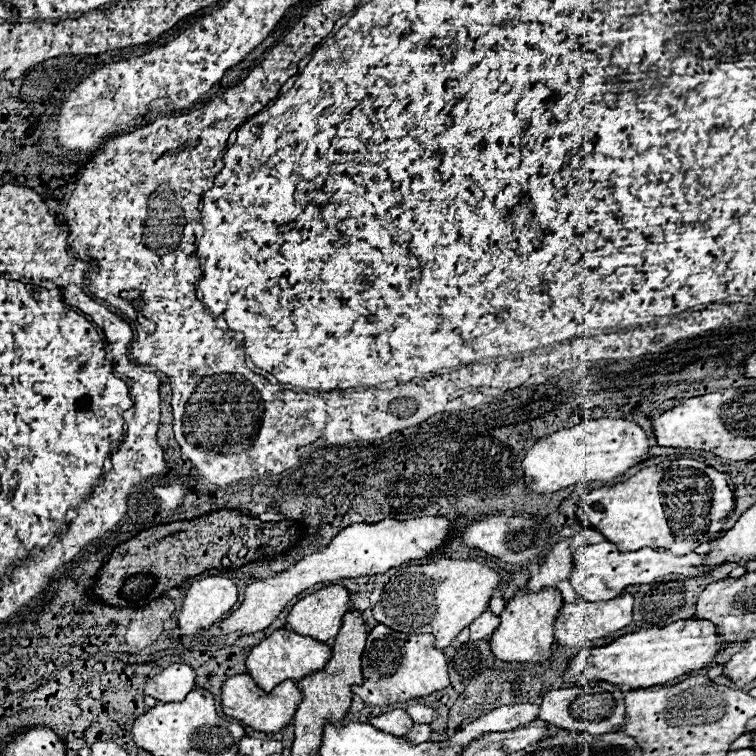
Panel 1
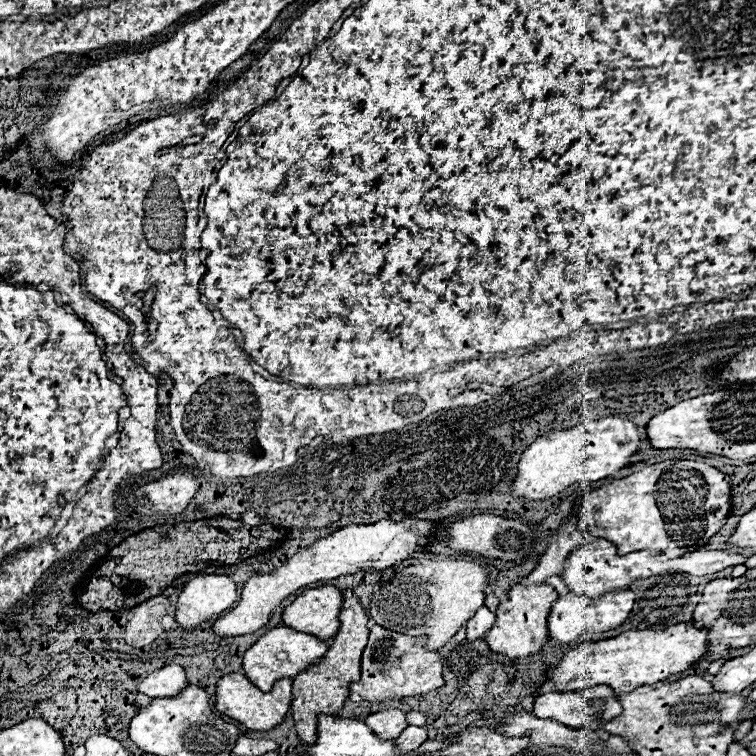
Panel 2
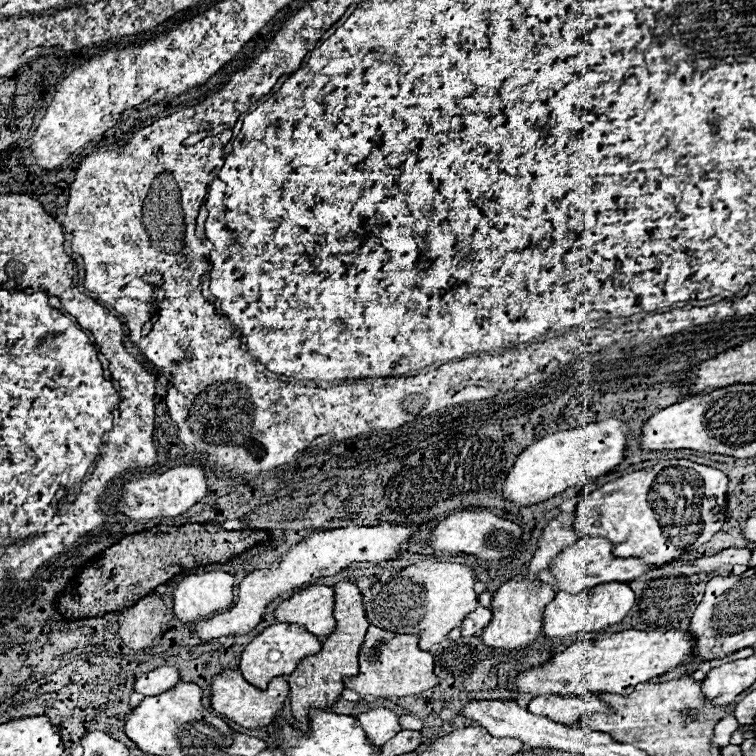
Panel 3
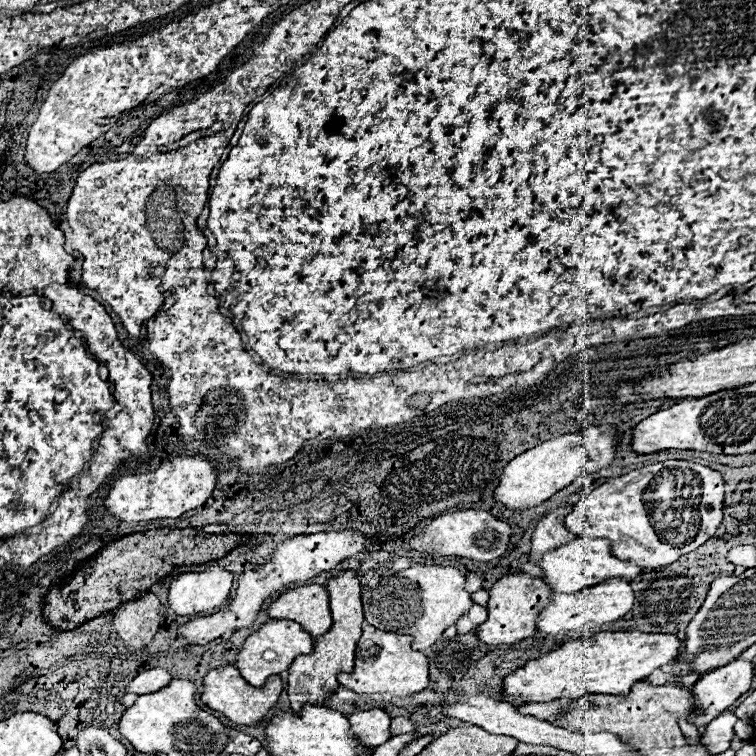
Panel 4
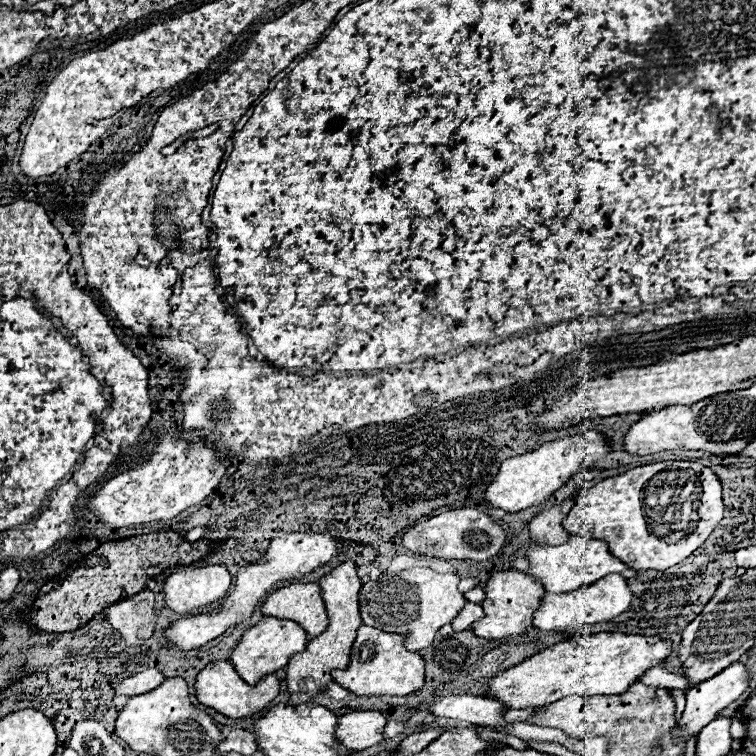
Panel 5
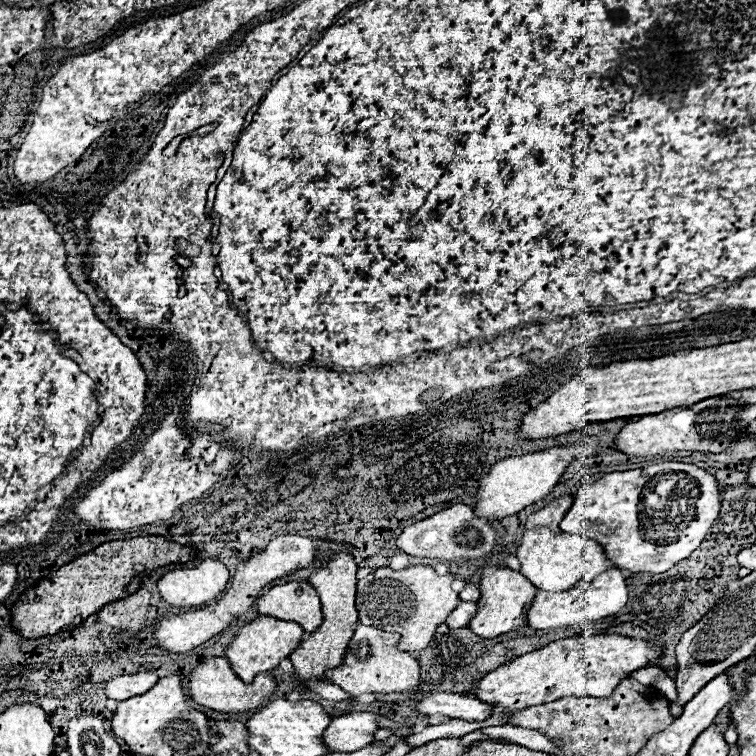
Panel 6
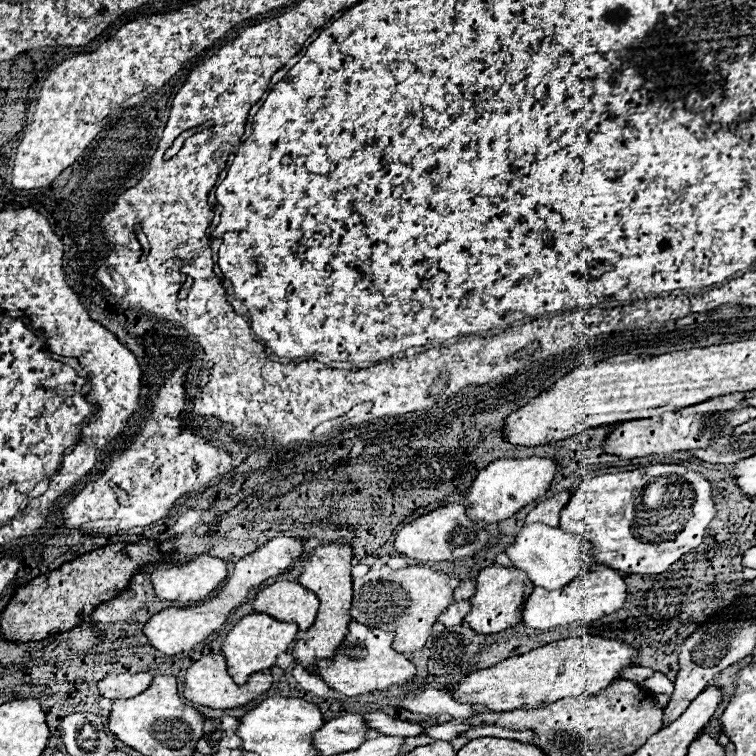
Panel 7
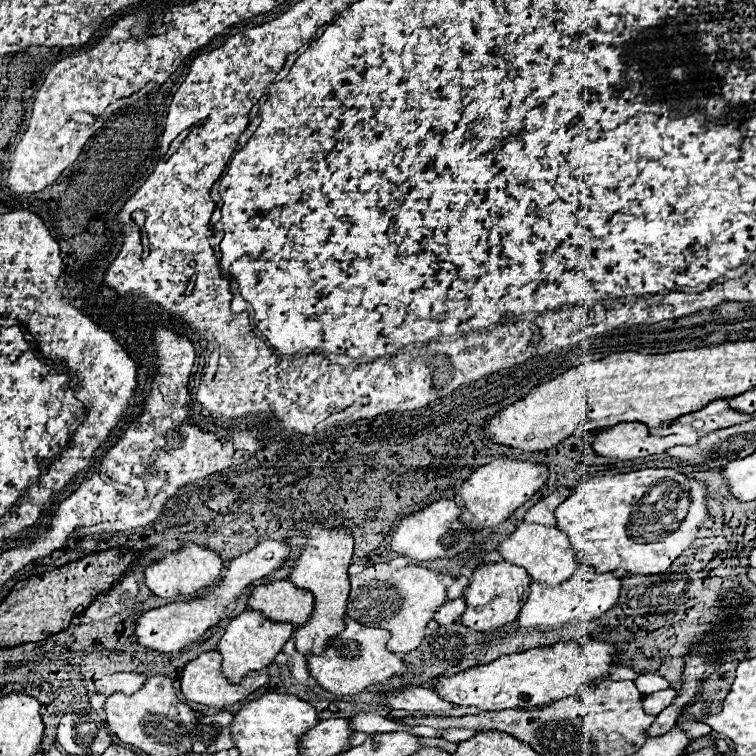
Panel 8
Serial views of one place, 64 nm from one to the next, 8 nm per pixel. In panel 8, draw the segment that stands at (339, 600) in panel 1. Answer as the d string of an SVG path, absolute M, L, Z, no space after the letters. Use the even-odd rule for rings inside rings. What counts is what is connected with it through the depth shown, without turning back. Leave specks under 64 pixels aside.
M278 580L252 588L248 608L262 612L272 622L290 622L294 626L302 626L312 614L314 598L308 590L298 588L288 580Z

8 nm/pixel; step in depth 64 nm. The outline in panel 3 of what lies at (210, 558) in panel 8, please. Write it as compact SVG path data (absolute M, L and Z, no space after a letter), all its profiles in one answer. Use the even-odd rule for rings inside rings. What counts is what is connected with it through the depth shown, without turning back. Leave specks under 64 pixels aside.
M224 570L188 574L172 590L174 614L188 624L220 612L230 606L232 588L234 576Z

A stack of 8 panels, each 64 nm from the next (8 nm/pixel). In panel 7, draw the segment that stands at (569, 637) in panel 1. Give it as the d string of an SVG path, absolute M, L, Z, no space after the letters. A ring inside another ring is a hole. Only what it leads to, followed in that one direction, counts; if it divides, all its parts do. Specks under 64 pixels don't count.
M584 570L578 578L574 578L570 584L566 584L560 590L544 590L534 588L528 596L524 610L522 610L522 622L528 628L548 630L572 624L576 620L598 620L602 616L608 616L624 606L626 600L626 584L624 578L616 570Z

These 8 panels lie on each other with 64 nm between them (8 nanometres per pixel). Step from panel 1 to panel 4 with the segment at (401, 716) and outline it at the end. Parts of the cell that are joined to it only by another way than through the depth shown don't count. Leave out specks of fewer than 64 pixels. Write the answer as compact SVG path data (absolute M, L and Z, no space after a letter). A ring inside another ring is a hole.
M380 708L350 714L348 722L356 740L366 748L376 748L390 740L390 716Z

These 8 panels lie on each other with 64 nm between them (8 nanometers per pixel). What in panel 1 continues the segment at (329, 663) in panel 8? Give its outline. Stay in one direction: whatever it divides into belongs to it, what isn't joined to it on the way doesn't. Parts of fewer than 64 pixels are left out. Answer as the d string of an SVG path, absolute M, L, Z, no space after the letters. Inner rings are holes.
M384 624L374 626L368 634L366 650L362 656L362 674L364 674L364 684L352 686L352 692L372 706L386 706L392 702L422 698L450 684L448 660L442 654L442 650L434 648L432 634L410 636L390 630Z

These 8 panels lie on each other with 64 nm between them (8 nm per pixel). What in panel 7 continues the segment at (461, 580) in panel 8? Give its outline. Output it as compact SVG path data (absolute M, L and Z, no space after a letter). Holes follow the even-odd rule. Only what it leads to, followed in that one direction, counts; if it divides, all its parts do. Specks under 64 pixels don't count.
M462 580L458 588L454 588L454 600L468 600L474 594L472 580Z

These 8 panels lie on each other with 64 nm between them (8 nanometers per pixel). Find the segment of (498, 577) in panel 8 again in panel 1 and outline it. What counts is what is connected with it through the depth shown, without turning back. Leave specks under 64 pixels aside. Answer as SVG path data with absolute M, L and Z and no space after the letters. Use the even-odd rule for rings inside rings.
M528 588L518 590L500 614L500 626L490 638L492 652L504 662L542 662L550 656L554 642L554 620L562 604L562 594L556 588L544 588L532 592Z

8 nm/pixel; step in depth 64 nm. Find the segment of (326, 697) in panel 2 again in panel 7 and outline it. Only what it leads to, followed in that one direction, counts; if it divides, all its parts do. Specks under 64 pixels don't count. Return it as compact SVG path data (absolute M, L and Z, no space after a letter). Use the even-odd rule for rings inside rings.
M346 540L320 544L302 560L300 576L296 578L296 582L312 590L320 600L316 622L308 630L300 630L298 640L294 644L294 660L306 666L306 670L310 672L314 672L314 664L318 660L332 658L336 646L344 640L344 634L348 634L346 632L348 622L352 620L350 616L350 600L352 600L350 568L352 568L352 546Z

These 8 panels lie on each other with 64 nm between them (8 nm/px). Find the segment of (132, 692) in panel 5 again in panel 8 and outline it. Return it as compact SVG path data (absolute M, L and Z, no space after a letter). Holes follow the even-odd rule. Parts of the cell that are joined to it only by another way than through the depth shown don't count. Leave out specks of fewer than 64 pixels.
M118 672L118 674L108 674L100 680L94 682L96 692L108 696L112 692L124 692L124 694L132 694L136 690L140 690L140 686L144 684L144 674L134 674L134 672Z

